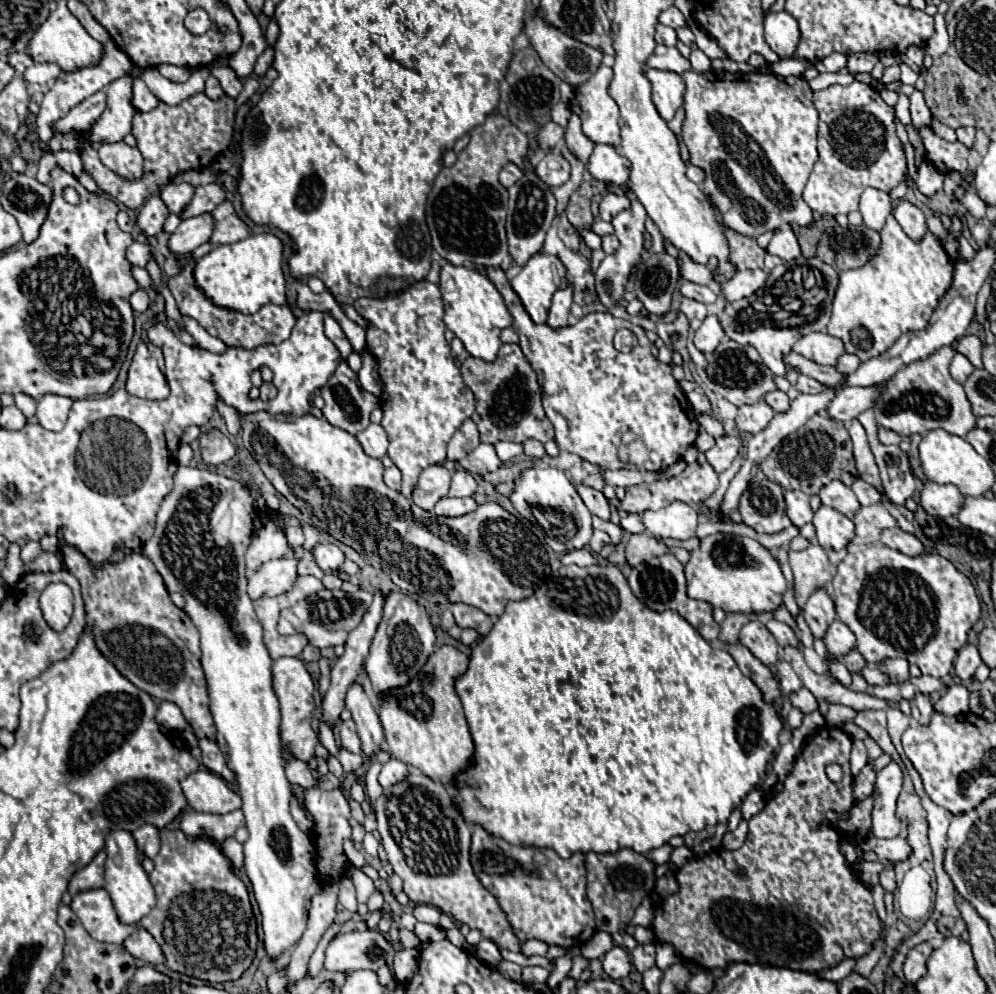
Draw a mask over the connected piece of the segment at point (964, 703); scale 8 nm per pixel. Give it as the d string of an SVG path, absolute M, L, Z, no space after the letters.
M952 685L944 691L940 701L934 703L934 709L942 715L960 715L968 713L968 699L966 699L966 687L964 685Z

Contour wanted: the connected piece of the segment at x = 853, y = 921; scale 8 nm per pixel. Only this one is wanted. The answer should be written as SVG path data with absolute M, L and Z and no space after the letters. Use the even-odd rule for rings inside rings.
M828 725L822 727L806 741L802 753L794 759L792 771L786 775L782 789L768 795L764 809L750 819L748 839L740 849L729 851L720 848L704 857L690 859L678 869L676 877L680 883L680 891L662 901L662 907L656 909L656 917L652 921L652 931L658 941L672 943L682 959L704 969L726 969L730 963L762 963L772 967L786 967L792 971L798 969L804 973L816 973L820 969L836 967L844 959L844 955L860 959L862 955L870 953L872 945L882 935L882 921L874 909L872 891L852 873L844 853L840 851L840 829L836 829L826 819L826 811L834 811L842 821L846 821L854 805L850 747L852 739L842 729ZM832 763L840 765L844 771L840 783L832 783L826 775L826 767ZM804 849L812 849L816 861L802 863L800 857ZM740 867L746 869L744 879L736 875Z

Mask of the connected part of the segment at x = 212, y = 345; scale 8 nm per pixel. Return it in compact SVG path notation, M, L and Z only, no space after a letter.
M184 317L184 327L186 327L186 331L194 337L194 343L196 343L198 347L202 347L202 349L206 349L206 351L212 351L212 353L224 353L224 351L228 349L220 339L212 337L206 329L202 329L194 319Z

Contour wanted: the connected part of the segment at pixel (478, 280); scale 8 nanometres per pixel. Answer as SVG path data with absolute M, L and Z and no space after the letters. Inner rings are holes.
M446 263L440 271L440 293L446 305L446 327L464 343L464 349L472 357L482 361L494 361L502 345L500 333L502 329L512 325L512 315L508 313L504 299L492 285L492 281L478 273L476 267L456 267L452 263Z

